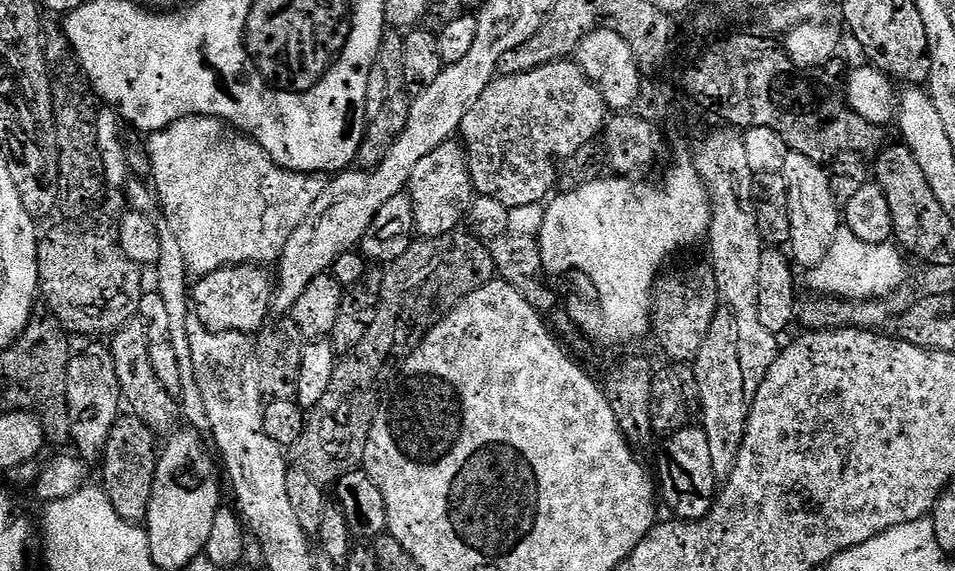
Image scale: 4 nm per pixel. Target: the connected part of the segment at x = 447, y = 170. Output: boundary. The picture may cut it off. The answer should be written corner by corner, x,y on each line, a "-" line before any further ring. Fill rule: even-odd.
457,139
448,140
435,155
436,165
426,173
412,188
412,209
417,229
424,232
425,237
435,238
457,231
462,220
462,206
471,207
472,180
465,158
465,150

